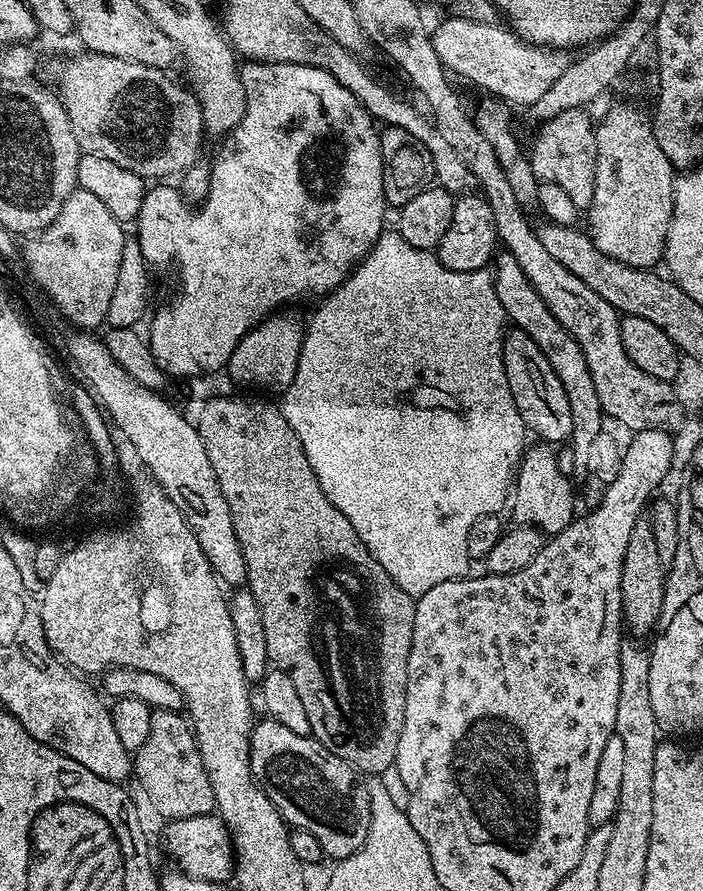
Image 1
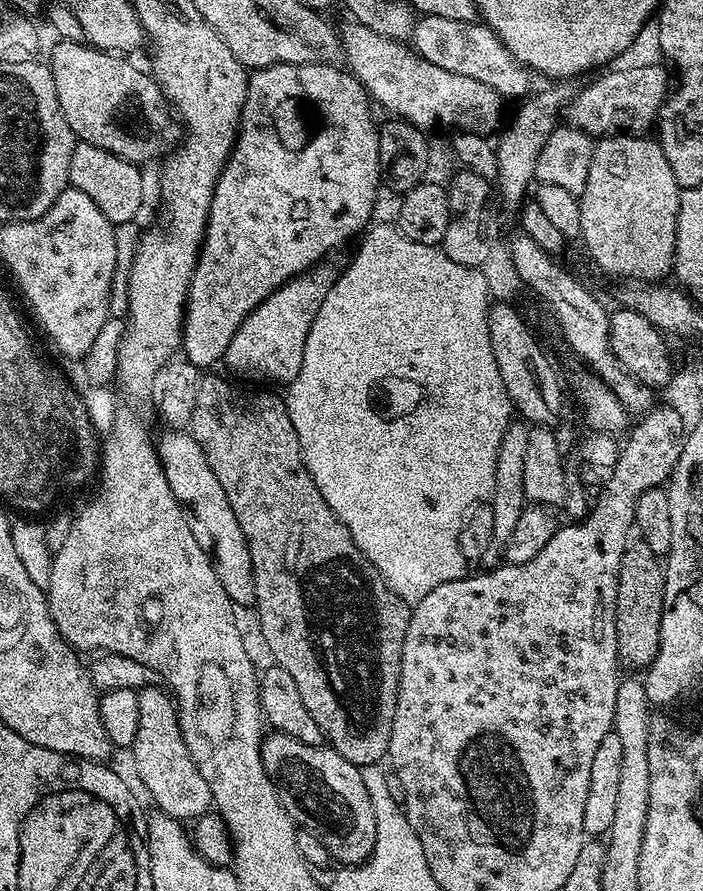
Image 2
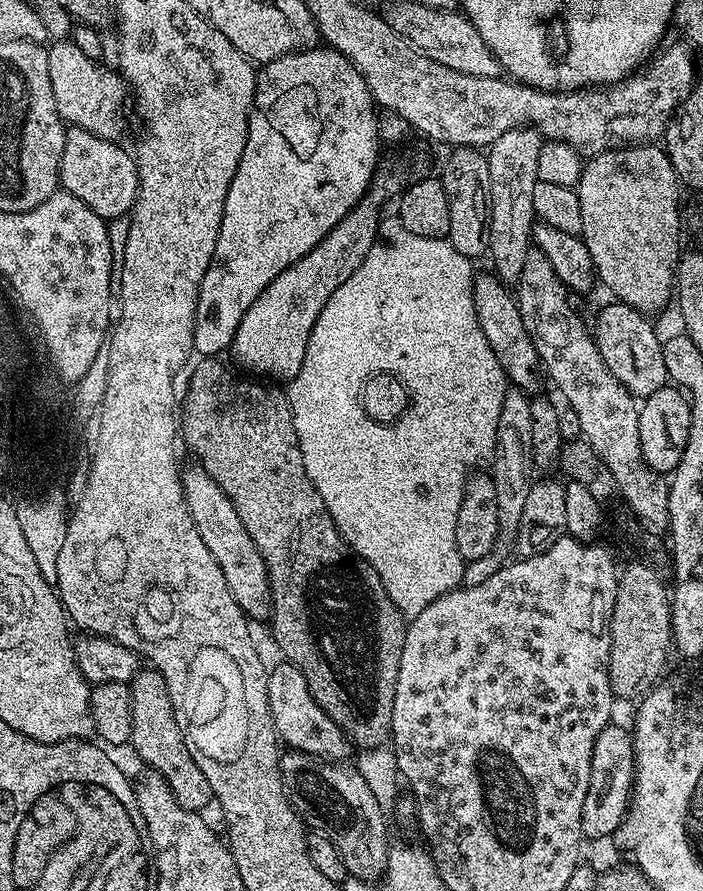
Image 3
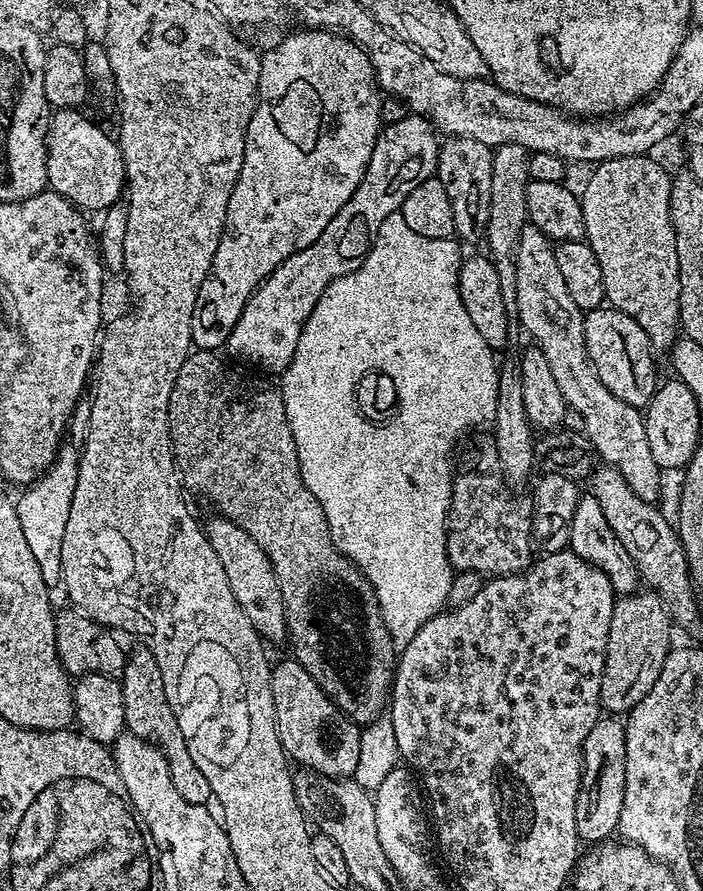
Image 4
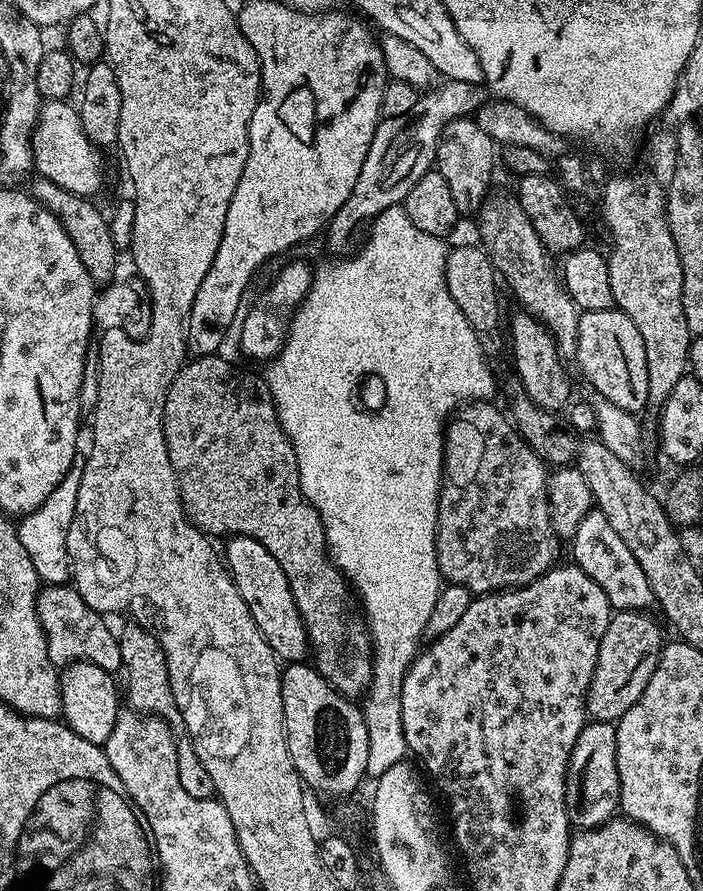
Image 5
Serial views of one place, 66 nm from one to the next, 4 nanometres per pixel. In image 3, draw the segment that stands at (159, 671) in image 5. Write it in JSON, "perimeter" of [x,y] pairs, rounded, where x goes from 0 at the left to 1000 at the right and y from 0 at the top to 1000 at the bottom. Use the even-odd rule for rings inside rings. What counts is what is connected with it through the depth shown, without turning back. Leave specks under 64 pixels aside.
{"perimeter":[[[215,747],[201,749],[193,755],[193,760],[182,768],[185,774],[185,790],[188,797],[188,828],[185,840],[189,840],[202,852],[211,856],[209,861],[218,866],[223,866],[242,882],[242,887],[248,891],[248,896],[253,900],[253,905],[259,905],[272,911],[284,911],[297,901],[303,901],[303,891],[299,880],[293,878],[292,870],[282,860],[276,857],[276,852],[270,851],[270,845],[265,840],[265,833],[253,817],[250,809],[250,798],[242,788],[242,774],[236,770],[233,759],[229,754],[223,754]]]}

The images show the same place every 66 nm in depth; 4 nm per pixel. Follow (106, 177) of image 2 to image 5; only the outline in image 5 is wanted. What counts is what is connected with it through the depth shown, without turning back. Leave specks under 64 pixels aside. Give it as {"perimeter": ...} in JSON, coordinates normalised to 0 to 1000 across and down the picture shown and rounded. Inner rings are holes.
{"perimeter":[[[63,112],[51,134],[46,154],[46,183],[50,192],[77,209],[100,213],[100,218],[135,221],[135,215],[148,207],[148,180],[144,167],[128,159],[122,146],[117,146],[114,127],[107,116],[90,112]]]}

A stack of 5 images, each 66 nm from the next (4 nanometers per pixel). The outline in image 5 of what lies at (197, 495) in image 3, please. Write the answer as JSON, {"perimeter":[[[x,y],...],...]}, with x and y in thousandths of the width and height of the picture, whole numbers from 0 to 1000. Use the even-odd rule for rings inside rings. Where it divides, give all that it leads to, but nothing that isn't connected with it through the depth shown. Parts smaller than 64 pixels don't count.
{"perimeter":[[[354,602],[329,603],[323,611],[324,616],[317,616],[316,620],[317,627],[330,644],[333,658],[339,667],[344,667],[367,707],[400,742],[431,742],[441,732],[435,703],[424,689],[424,680],[418,676],[413,653],[407,644],[401,644],[401,635],[395,635],[395,626],[390,626],[390,622],[384,622],[384,617],[373,613],[373,608]]]}

